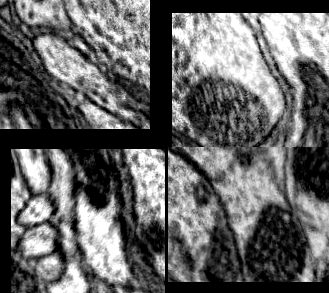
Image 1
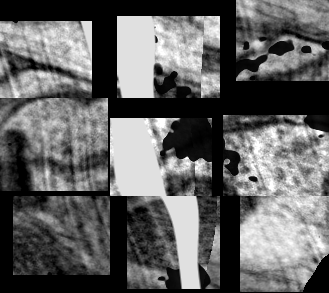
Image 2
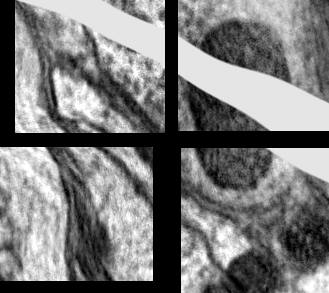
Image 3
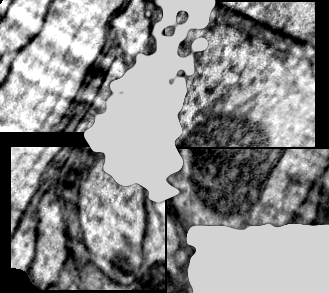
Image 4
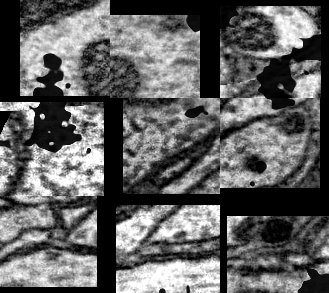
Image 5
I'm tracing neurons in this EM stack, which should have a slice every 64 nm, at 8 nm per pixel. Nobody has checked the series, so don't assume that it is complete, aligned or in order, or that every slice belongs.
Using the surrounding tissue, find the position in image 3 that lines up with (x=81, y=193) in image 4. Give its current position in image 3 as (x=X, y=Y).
(x=108, y=273)

